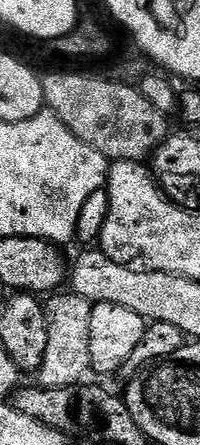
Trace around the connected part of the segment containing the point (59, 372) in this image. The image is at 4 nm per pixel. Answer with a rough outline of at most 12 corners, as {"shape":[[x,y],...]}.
{"shape":[[89,299],[47,300],[38,381],[66,388],[89,374]]}

